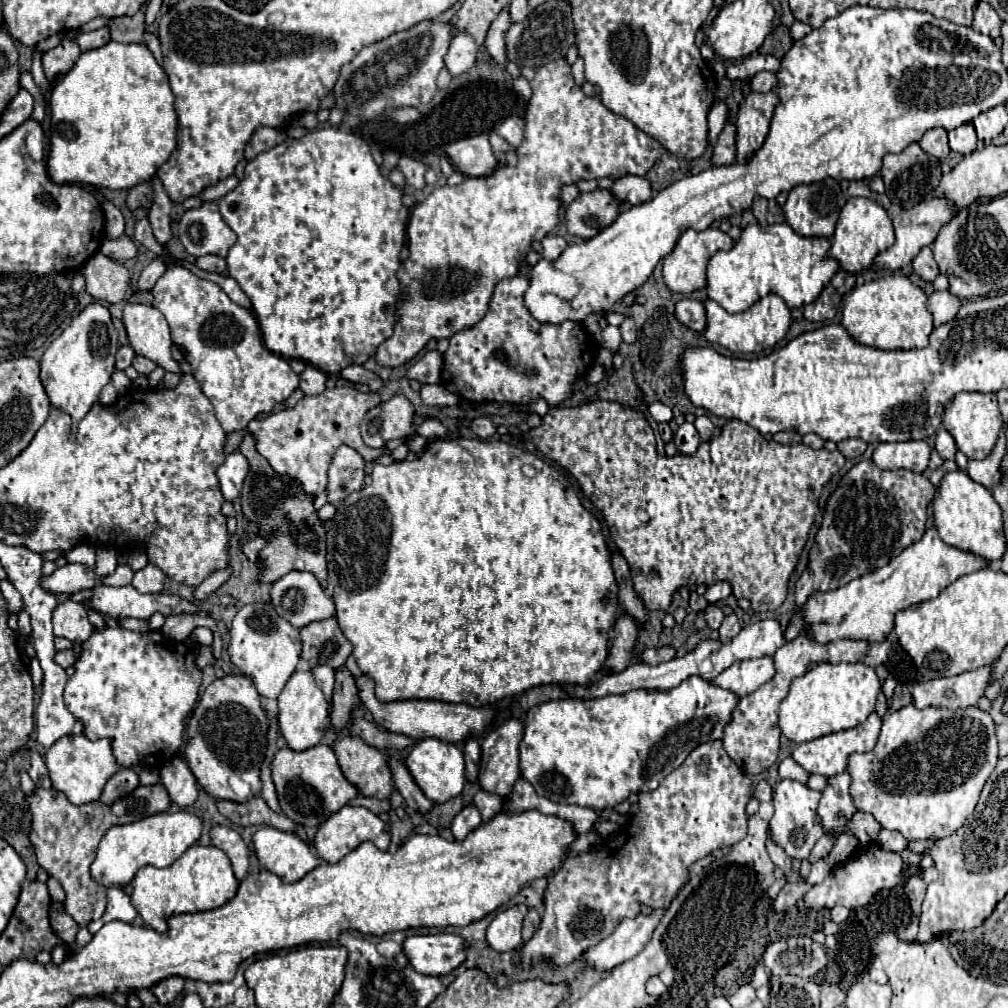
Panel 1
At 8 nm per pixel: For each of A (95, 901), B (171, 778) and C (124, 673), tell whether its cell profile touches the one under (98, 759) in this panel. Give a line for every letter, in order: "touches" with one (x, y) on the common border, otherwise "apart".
A: touches (70, 801)
B: apart
C: touches (110, 746)

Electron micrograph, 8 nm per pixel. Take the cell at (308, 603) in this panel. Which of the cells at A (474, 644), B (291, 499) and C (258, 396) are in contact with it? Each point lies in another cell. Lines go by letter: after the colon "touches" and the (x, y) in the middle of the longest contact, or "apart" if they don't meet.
A: touches (333, 601)
B: touches (305, 571)
C: apart

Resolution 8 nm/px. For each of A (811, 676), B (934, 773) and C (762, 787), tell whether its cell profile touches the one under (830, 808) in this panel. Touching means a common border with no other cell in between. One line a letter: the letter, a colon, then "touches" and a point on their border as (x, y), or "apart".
A: apart
B: touches (848, 790)
C: apart

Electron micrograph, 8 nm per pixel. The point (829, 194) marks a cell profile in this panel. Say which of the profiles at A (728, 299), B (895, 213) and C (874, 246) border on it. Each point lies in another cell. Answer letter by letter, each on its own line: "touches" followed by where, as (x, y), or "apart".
A: touches (803, 234)
B: apart
C: touches (838, 217)

